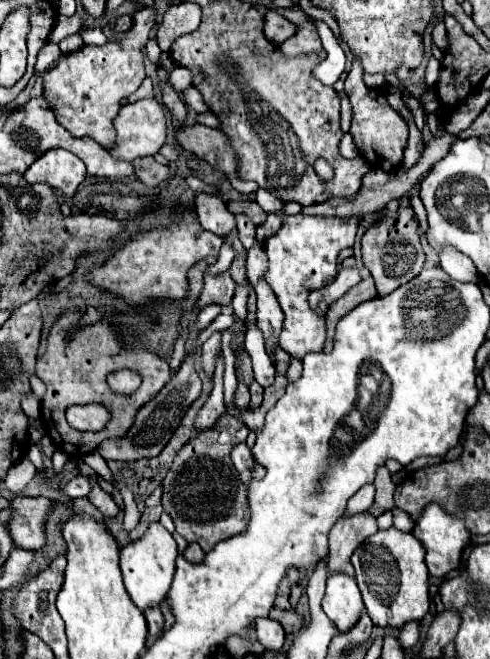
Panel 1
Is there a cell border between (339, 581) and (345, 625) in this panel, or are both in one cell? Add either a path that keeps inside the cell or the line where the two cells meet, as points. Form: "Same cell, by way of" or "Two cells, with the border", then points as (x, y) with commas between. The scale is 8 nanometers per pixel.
Same cell, by way of (340, 603)

